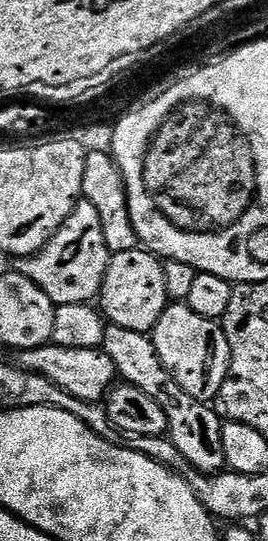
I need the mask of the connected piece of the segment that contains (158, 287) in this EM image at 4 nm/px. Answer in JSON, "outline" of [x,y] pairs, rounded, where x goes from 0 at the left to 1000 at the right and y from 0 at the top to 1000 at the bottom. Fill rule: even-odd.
{"outline":[[[526,457],[474,466],[429,466],[388,506],[373,542],[373,575],[410,599],[463,603],[463,610],[571,616],[597,580],[627,560],[627,529],[612,529],[608,482]]]}

